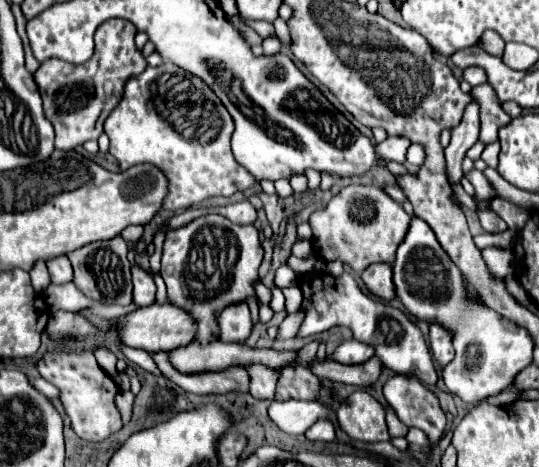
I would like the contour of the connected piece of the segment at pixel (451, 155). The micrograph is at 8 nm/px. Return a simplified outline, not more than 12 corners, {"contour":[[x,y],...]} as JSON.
{"contour":[[472,102],[444,150],[450,184],[460,184],[462,160],[478,142],[480,106]]}

